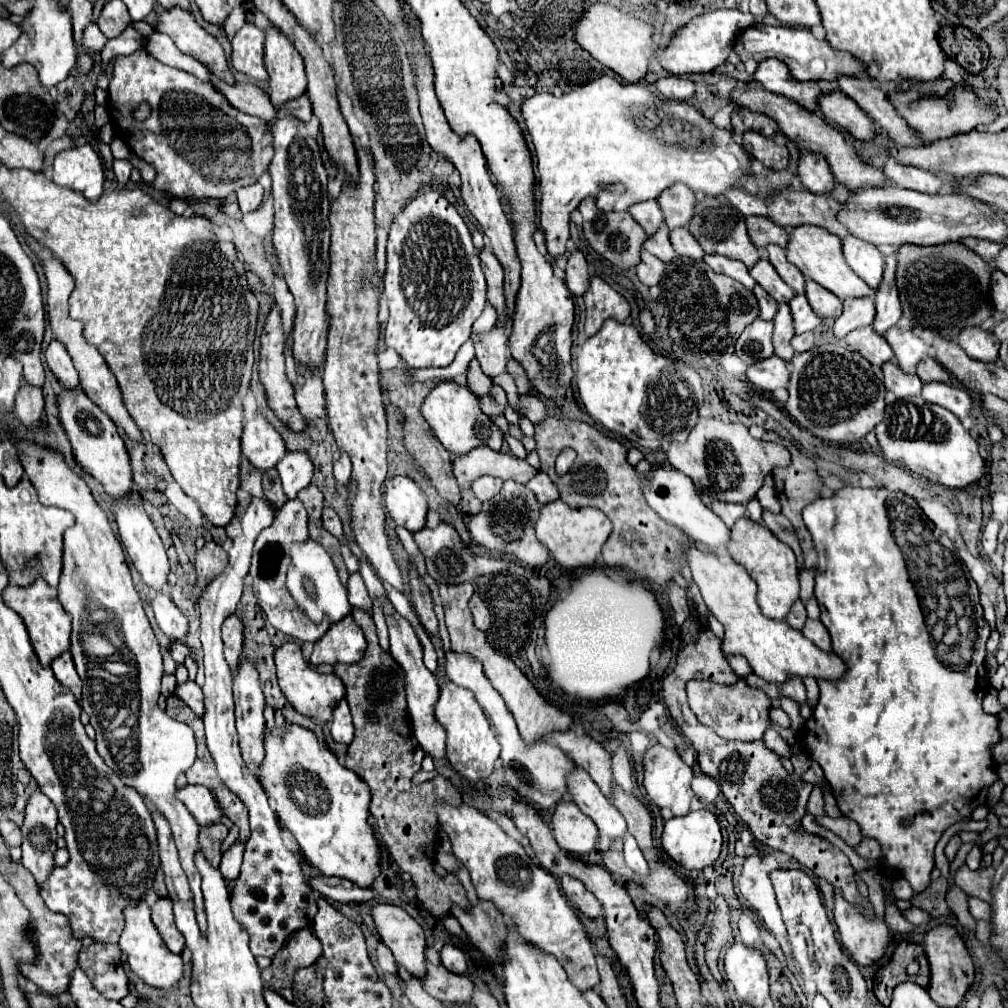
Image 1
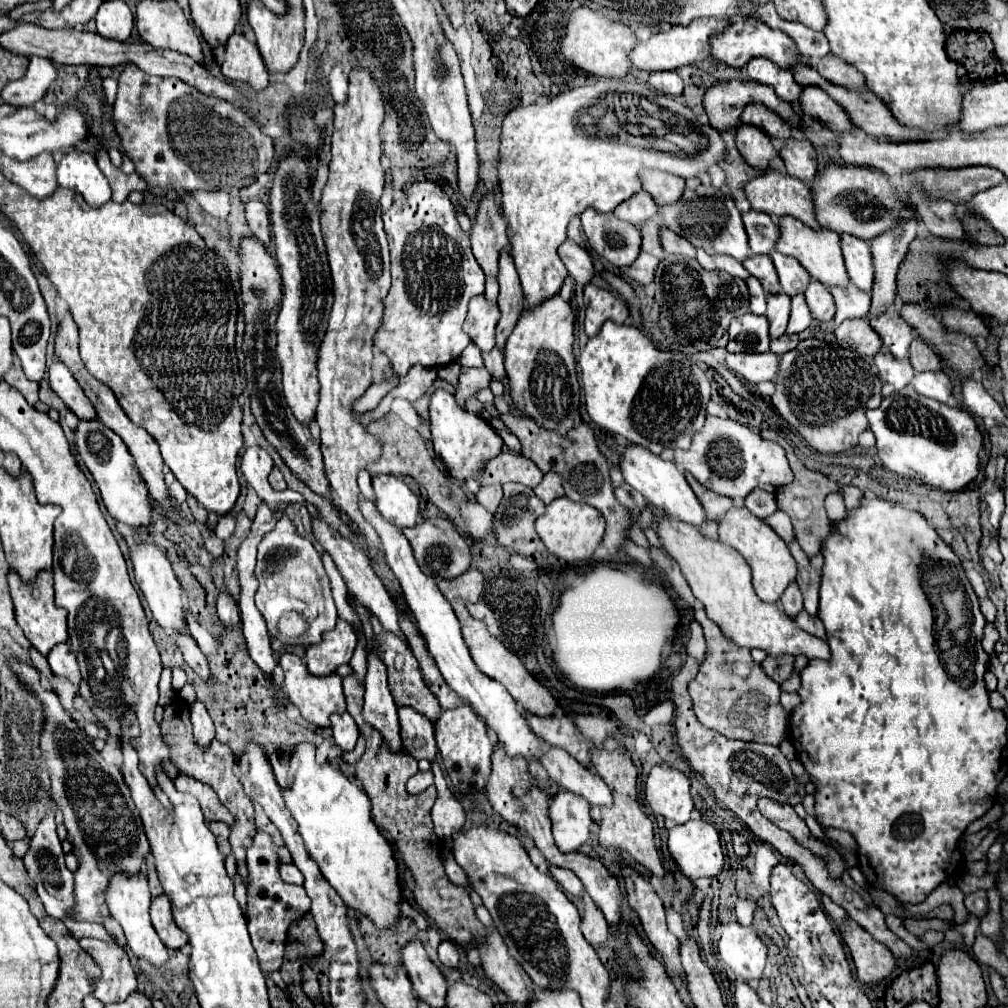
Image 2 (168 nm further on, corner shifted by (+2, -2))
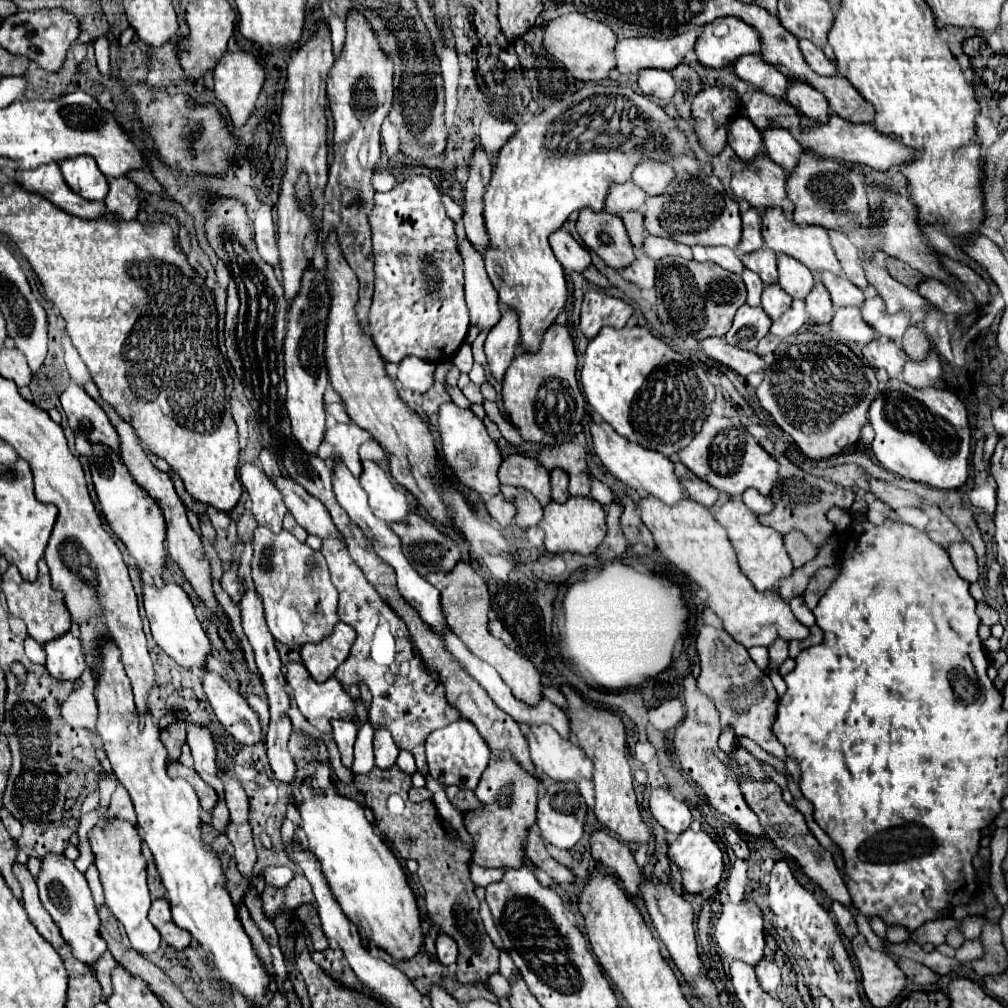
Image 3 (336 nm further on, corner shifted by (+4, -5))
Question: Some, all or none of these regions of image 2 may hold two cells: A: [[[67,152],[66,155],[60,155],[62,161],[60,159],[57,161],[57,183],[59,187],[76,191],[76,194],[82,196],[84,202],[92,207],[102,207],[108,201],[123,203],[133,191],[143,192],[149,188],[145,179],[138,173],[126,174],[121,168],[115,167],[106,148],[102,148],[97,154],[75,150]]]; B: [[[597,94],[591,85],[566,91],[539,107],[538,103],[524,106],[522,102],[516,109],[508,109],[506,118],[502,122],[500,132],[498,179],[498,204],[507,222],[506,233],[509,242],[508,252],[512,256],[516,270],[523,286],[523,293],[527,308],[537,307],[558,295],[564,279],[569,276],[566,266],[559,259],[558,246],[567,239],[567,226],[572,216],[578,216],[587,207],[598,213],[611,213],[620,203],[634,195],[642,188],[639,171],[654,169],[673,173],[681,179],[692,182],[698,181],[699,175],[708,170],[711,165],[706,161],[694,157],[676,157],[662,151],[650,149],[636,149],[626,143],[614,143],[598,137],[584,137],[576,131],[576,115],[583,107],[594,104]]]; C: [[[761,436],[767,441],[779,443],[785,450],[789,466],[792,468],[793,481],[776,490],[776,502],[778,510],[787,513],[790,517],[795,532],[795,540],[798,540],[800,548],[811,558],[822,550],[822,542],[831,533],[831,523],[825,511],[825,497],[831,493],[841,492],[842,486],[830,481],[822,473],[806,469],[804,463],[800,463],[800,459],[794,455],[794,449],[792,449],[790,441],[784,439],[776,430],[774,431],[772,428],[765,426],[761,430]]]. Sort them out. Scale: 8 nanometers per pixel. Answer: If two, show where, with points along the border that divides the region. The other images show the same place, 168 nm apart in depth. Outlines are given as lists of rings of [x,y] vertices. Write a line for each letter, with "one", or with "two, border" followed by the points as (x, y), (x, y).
A: two, border (96, 154), (96, 164), (108, 182), (111, 200)
B: one
C: one

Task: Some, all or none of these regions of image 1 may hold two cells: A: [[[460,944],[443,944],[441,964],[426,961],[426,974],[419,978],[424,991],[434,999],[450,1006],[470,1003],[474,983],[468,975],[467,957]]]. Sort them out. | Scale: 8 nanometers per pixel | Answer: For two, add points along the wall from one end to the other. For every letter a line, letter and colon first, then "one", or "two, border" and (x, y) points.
A: two, border (440, 964), (450, 972), (467, 974)

